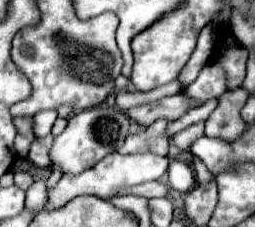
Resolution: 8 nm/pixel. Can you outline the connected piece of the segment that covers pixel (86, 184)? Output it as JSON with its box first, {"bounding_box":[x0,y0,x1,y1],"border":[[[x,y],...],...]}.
{"bounding_box":[46,153,170,211],"border":[[[110,153],[100,163],[96,163],[94,167],[86,169],[80,175],[62,175],[58,185],[52,191],[48,191],[48,207],[46,207],[46,211],[60,209],[70,199],[74,199],[78,195],[96,195],[100,199],[114,197],[116,189],[120,189],[120,187],[132,187],[132,185],[140,185],[140,183],[146,183],[146,181],[160,179],[166,173],[168,165],[170,165],[168,157],[160,157],[160,155],[154,155],[154,153],[138,153],[138,155]]]}

